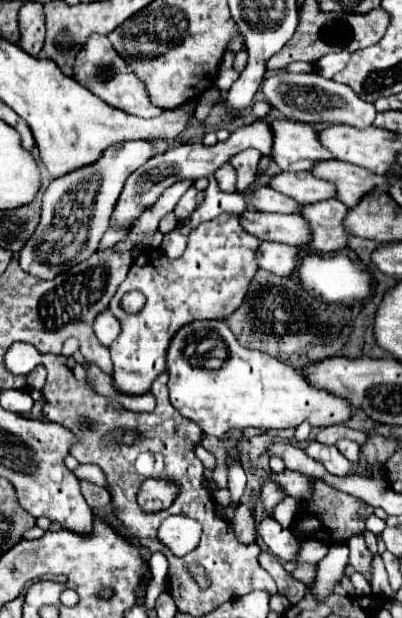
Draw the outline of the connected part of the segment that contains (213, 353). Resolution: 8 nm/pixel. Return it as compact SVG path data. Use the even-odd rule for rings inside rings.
M193 320L181 326L167 350L167 372L171 404L217 438L231 428L297 428L305 418L311 426L333 426L351 416L347 400L307 384L297 368L243 348L223 320Z

